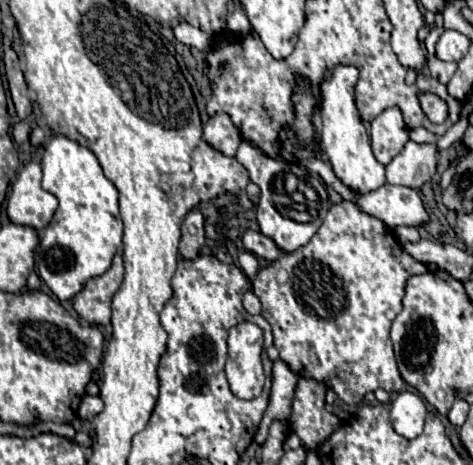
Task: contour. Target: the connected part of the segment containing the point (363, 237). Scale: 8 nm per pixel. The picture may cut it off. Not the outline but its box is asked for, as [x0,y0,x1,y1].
[252,200,428,404]

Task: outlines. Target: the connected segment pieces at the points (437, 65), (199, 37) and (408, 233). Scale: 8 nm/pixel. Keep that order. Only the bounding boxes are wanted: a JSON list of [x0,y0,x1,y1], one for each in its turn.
[[428,58,456,84],[172,22,212,50],[396,226,420,242]]

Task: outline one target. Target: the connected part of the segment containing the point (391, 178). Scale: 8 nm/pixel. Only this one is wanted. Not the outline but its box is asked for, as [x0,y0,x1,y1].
[386,140,438,188]

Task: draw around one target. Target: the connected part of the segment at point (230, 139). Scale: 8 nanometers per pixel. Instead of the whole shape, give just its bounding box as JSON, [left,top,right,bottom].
[202,114,242,156]

